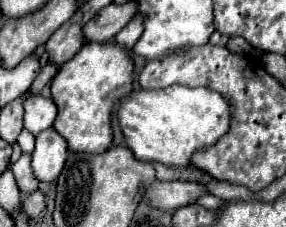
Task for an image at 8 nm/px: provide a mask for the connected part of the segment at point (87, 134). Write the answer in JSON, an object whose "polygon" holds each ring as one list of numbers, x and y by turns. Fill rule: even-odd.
{"polygon":[[112,41,84,43,82,49,58,69,50,87,52,99,58,105,54,129,66,139,70,151,104,153,110,147,110,113,114,103,132,91,132,73,134,65,128,51]]}

